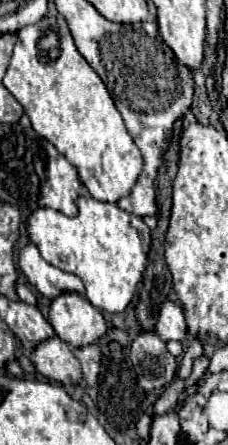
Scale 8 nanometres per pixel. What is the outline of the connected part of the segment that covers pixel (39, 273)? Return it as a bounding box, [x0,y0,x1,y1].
[18,243,84,299]

